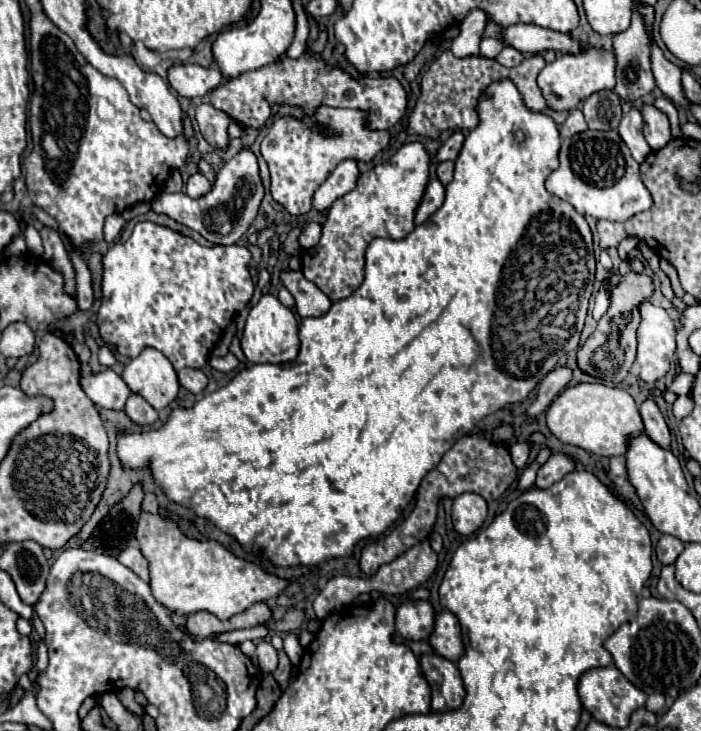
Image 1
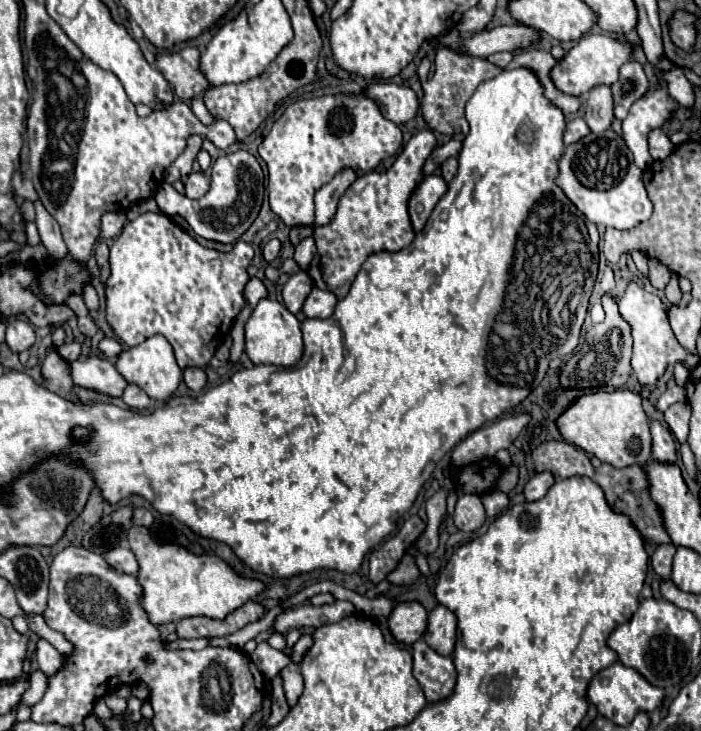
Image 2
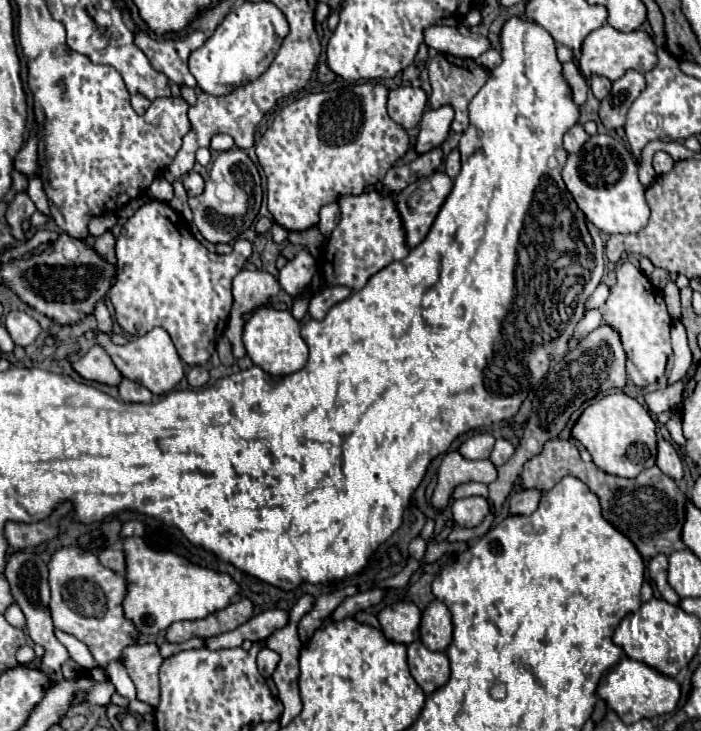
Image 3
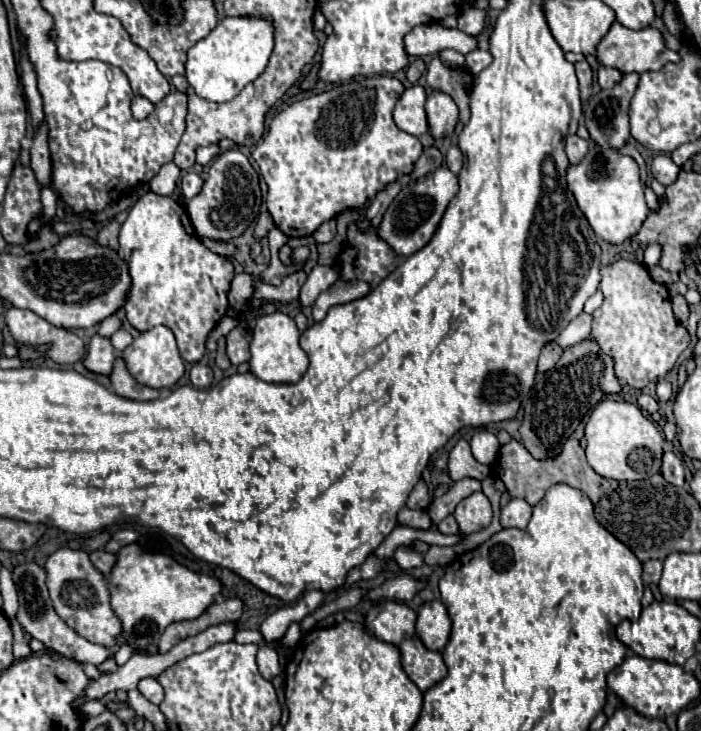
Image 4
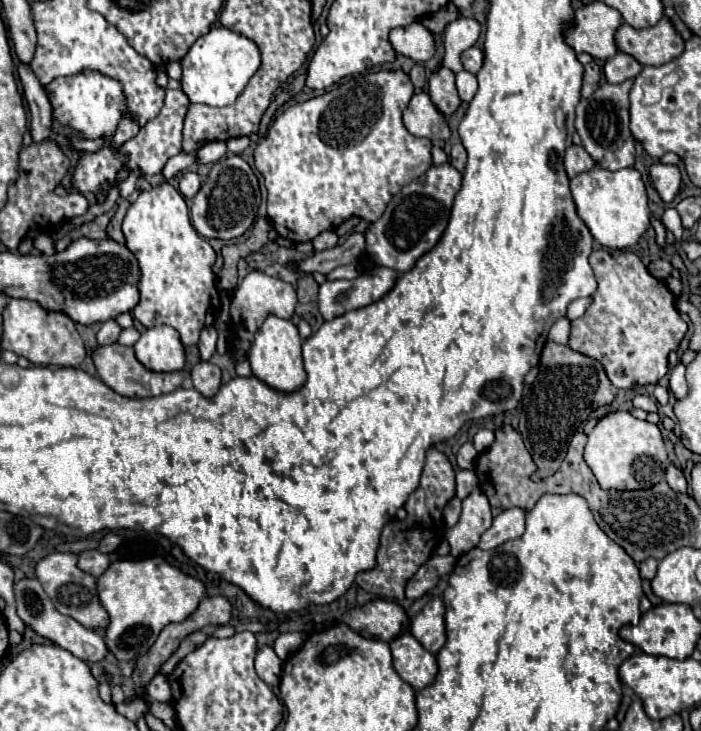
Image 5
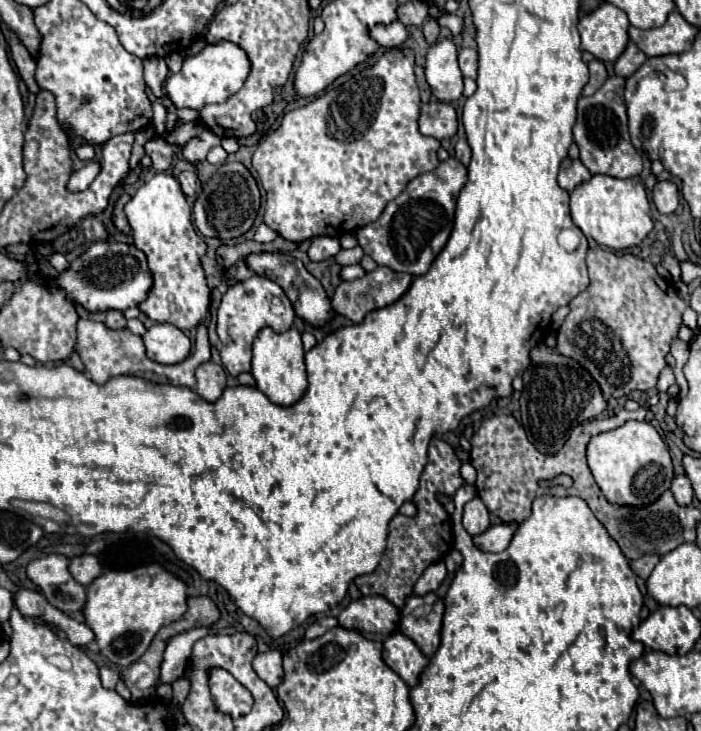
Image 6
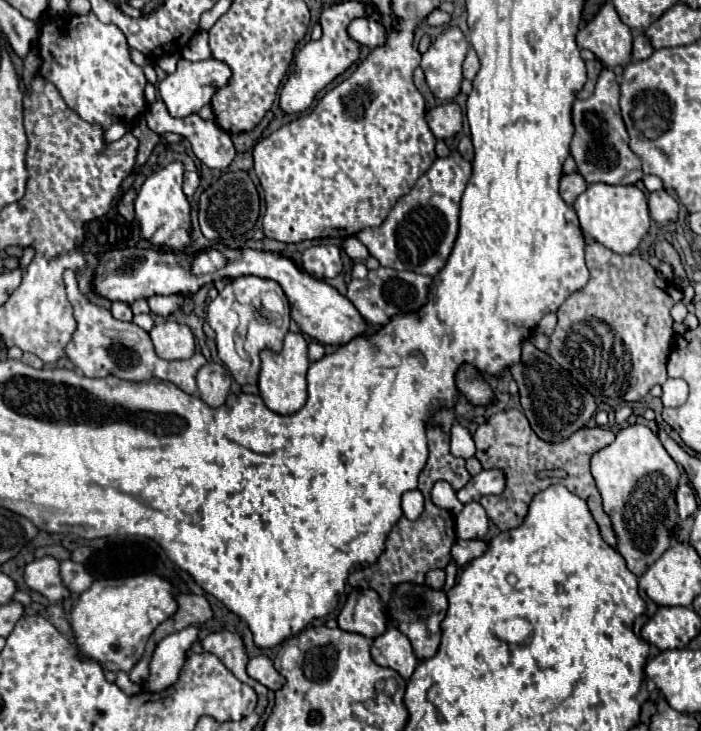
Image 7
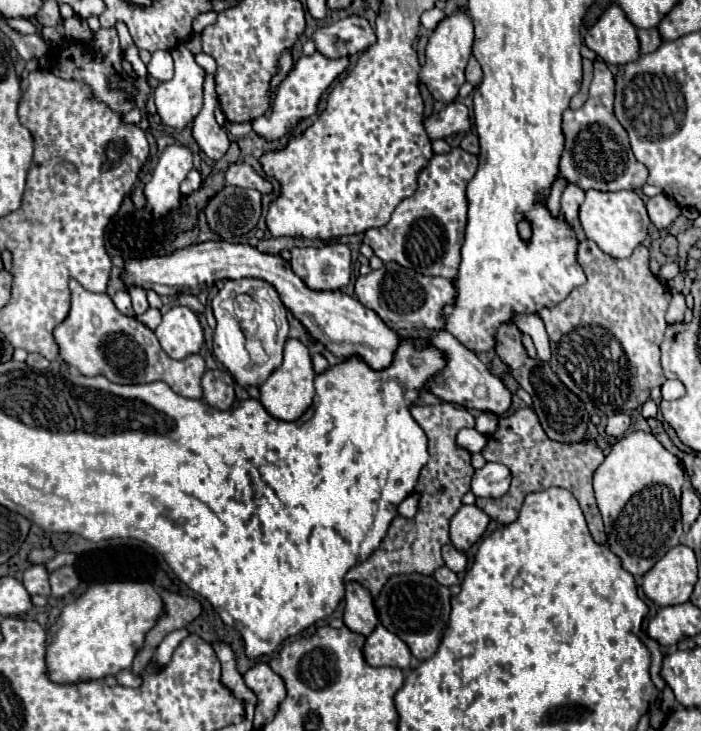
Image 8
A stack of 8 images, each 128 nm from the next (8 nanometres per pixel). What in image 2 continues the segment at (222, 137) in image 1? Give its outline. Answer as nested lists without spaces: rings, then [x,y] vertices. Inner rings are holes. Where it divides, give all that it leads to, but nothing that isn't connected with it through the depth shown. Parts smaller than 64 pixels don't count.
[[[192,98],[192,104],[190,104],[190,108],[192,108],[192,112],[194,112],[194,116],[202,122],[202,124],[214,124],[216,120],[214,120],[214,116],[206,110],[206,106],[204,106],[204,102],[202,102],[202,98]]]

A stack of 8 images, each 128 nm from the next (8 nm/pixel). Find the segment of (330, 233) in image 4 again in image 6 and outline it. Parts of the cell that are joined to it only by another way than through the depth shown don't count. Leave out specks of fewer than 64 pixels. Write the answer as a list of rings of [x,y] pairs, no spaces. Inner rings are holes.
[[[316,236],[316,238],[312,238],[308,256],[312,262],[322,262],[322,260],[328,260],[330,256],[334,256],[336,252],[340,252],[340,242],[336,238],[330,240],[330,236]]]

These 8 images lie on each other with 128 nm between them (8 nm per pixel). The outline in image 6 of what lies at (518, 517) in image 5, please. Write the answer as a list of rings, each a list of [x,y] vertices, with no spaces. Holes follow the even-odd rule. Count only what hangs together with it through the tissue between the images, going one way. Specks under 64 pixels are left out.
[[[496,524],[490,526],[486,532],[482,532],[480,536],[474,536],[472,542],[476,544],[476,548],[484,552],[502,552],[510,544],[514,532],[516,524]]]

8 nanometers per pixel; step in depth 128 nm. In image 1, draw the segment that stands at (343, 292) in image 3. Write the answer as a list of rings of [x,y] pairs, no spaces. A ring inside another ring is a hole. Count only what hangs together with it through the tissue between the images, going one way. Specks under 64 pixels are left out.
[[[282,272],[282,282],[284,286],[292,292],[296,298],[296,310],[302,318],[306,316],[324,316],[332,302],[328,302],[328,296],[316,288],[310,280],[302,276],[302,272]]]

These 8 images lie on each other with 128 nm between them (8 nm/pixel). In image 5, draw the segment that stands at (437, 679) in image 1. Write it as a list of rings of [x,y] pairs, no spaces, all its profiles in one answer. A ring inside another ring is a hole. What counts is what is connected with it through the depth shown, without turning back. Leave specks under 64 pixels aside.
[[[404,634],[390,642],[394,670],[406,680],[414,690],[422,690],[434,682],[438,674],[436,658],[422,648],[422,644],[412,636]]]

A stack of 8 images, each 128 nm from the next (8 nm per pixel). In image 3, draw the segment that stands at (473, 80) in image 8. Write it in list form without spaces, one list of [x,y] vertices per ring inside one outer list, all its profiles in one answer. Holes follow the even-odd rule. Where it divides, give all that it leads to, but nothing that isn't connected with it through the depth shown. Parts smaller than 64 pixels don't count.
[[[486,50],[484,54],[480,54],[480,56],[476,58],[476,64],[492,70],[492,68],[496,68],[496,66],[500,64],[500,60],[502,60],[502,56],[500,56],[498,50]]]

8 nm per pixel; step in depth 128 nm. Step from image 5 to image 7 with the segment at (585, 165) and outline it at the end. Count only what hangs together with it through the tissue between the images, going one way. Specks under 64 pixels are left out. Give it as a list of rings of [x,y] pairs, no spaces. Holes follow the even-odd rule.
[[[578,172],[568,174],[568,176],[562,176],[562,180],[560,180],[560,196],[564,198],[564,202],[566,202],[568,206],[572,206],[574,200],[576,200],[586,188],[588,188],[588,184],[586,184],[586,180],[584,180]]]

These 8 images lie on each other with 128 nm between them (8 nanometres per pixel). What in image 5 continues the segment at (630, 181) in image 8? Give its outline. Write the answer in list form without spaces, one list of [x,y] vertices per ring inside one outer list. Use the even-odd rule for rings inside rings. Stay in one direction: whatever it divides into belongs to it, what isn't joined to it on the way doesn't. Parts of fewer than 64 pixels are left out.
[[[632,80],[622,84],[602,84],[590,98],[582,98],[576,108],[576,132],[582,138],[584,150],[594,158],[600,168],[606,170],[622,170],[632,168],[636,160],[634,138],[628,128],[628,92],[632,88]]]

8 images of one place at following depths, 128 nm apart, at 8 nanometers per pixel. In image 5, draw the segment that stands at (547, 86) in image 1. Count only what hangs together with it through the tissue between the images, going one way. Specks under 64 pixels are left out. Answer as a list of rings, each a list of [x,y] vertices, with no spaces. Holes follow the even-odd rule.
[[[664,16],[656,26],[644,30],[622,24],[616,32],[616,44],[622,52],[634,56],[642,66],[660,66],[684,52],[684,38],[668,16]]]

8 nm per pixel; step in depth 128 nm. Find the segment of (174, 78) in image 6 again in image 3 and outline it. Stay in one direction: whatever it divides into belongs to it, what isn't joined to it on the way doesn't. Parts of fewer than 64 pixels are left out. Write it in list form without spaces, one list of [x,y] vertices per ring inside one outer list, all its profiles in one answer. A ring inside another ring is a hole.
[[[242,4],[240,8],[234,8],[218,24],[216,32],[198,50],[190,54],[190,72],[202,92],[212,96],[224,96],[234,88],[256,80],[272,64],[286,34],[288,22],[274,4]]]

